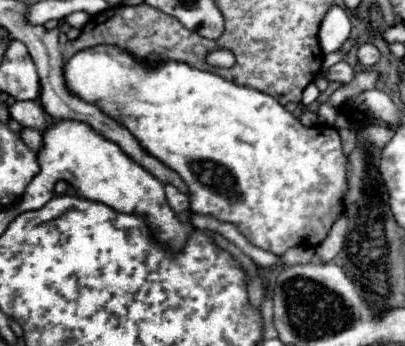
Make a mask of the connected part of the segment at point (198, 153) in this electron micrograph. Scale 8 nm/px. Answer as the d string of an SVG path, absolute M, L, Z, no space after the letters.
M98 44L94 48L86 48L76 52L72 58L68 58L64 62L64 84L66 88L78 96L80 100L88 102L88 104L96 104L106 116L114 118L116 122L120 122L124 128L128 128L132 132L132 136L140 142L140 146L154 158L162 160L168 168L172 168L174 172L178 172L182 176L182 180L188 184L190 188L190 210L200 212L200 214L210 214L216 216L222 222L232 222L240 228L240 232L258 248L268 250L276 256L282 256L286 252L286 248L292 246L318 246L330 232L330 226L334 220L338 220L340 216L344 216L344 192L346 192L346 176L348 176L348 160L346 154L342 152L342 144L340 144L340 136L336 132L336 128L328 128L328 126L312 126L306 128L300 124L298 118L294 118L276 98L258 92L254 88L246 88L246 86L238 86L230 80L224 80L218 74L212 72L204 72L204 70L196 70L190 68L184 62L174 62L174 60L166 60L166 62L158 62L158 64L150 64L144 60L138 60L134 54L126 52L124 48L112 46L112 44Z

